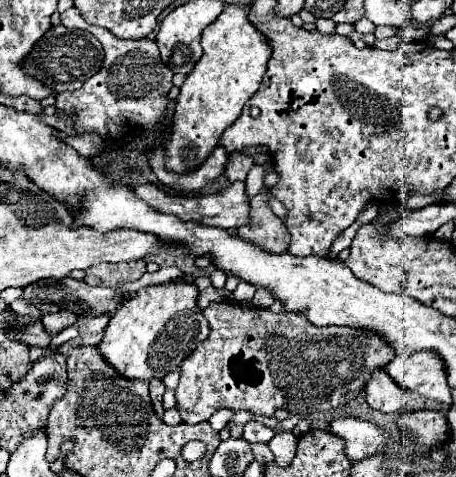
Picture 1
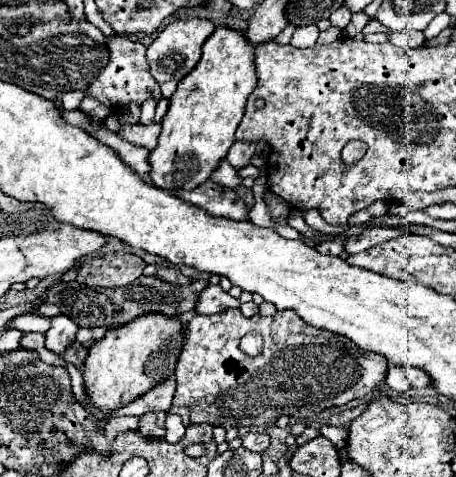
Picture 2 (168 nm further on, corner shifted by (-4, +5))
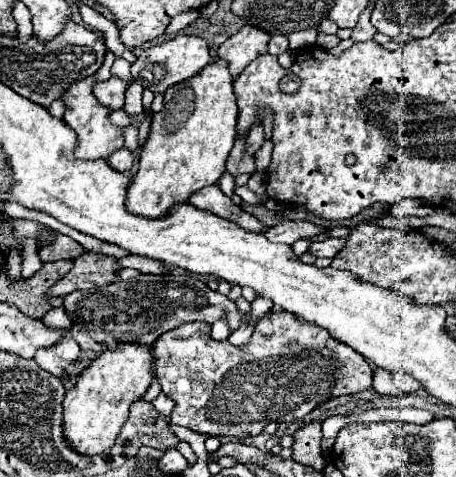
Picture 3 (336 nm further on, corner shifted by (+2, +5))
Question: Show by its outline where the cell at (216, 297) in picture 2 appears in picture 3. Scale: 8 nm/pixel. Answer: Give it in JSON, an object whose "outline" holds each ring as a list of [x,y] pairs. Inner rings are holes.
{"outline":[[[220,318],[218,322],[212,324],[212,336],[216,340],[226,340],[230,336],[230,328],[226,326],[226,318]]]}

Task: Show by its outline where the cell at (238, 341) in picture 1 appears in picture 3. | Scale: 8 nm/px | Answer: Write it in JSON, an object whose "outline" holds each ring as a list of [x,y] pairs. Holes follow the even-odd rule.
{"outline":[[[272,310],[260,318],[250,342],[244,348],[234,348],[228,340],[214,340],[210,336],[210,324],[190,322],[190,326],[178,326],[170,334],[162,334],[152,346],[156,376],[160,378],[162,392],[176,402],[172,412],[172,424],[186,426],[198,434],[208,436],[254,436],[264,430],[268,422],[290,422],[304,418],[316,406],[330,398],[344,394],[358,394],[372,388],[374,368],[362,354],[350,346],[330,338],[330,334],[298,316]]]}

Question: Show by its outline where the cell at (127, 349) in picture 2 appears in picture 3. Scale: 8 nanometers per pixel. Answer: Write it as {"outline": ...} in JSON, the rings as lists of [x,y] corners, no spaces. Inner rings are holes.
{"outline":[[[120,342],[114,350],[104,348],[98,358],[76,376],[76,384],[66,392],[64,406],[64,432],[70,446],[82,454],[106,452],[120,428],[128,418],[132,402],[144,396],[154,378],[154,356],[152,350],[136,342]]]}

